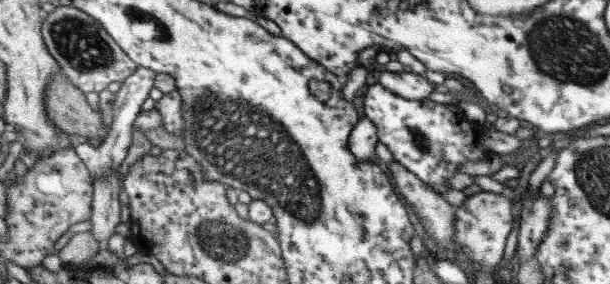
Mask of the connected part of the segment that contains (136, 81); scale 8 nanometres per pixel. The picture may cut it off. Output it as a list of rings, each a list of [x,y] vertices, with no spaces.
[[[139,66],[130,78],[125,79],[121,88],[116,93],[112,109],[109,111],[112,113],[113,118],[106,139],[96,148],[85,142],[76,147],[78,155],[90,168],[94,179],[105,178],[112,169],[120,167],[122,161],[126,159],[128,149],[130,149],[130,145],[132,145],[132,129],[134,129],[139,113],[142,111],[144,101],[150,97],[151,91],[154,89],[154,79],[156,79],[156,71],[148,67]]]

